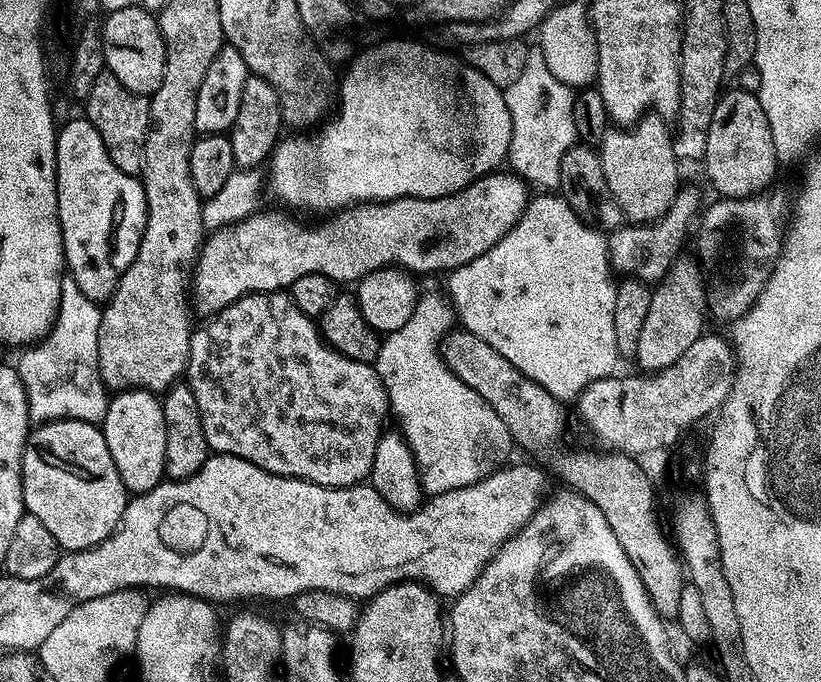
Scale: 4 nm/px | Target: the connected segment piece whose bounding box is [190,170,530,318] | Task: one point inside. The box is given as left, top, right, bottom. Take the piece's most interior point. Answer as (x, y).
(267, 252)

